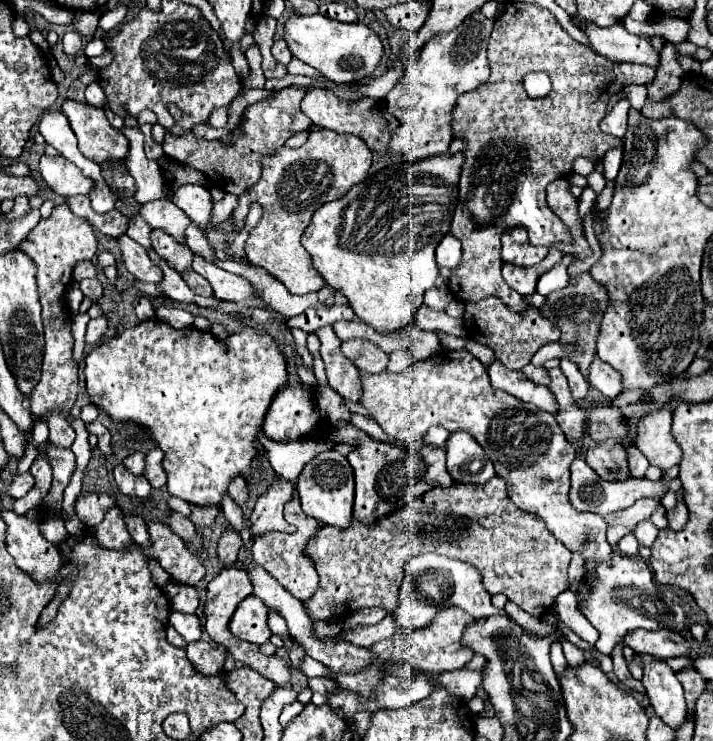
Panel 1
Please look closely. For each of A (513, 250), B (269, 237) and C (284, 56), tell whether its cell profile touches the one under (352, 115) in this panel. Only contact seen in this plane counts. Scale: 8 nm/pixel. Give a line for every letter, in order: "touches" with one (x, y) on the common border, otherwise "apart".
A: apart
B: touches (346, 133)
C: apart

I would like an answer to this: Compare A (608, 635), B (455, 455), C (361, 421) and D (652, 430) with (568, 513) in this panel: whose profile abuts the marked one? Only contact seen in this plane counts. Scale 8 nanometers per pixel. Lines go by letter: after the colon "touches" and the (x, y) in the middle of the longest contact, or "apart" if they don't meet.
A: touches (605, 563)
B: touches (480, 446)
C: touches (379, 426)
D: apart

